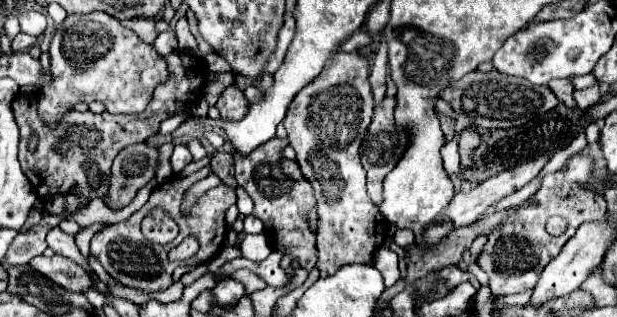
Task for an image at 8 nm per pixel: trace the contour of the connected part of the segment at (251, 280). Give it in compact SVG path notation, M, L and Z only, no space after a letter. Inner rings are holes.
M239 269L227 275L227 277L231 277L241 281L246 287L246 294L251 294L257 290L264 289L267 284L263 279L255 275L255 273L250 272L247 269Z

